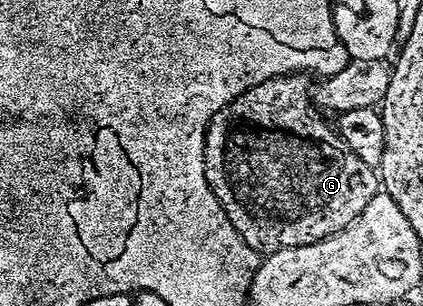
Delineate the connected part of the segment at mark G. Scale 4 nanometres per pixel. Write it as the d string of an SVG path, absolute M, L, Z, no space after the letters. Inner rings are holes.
M289 73L287 76L272 77L250 87L245 93L238 95L238 99L234 99L226 107L222 107L222 111L218 111L218 115L214 115L214 119L209 123L204 136L206 183L210 183L218 203L222 203L230 223L234 223L234 227L242 235L244 242L261 255L277 253L290 247L302 247L310 243L318 243L332 233L342 231L351 221L360 216L360 212L366 207L366 203L370 203L370 199L374 199L374 195L378 192L377 170L371 169L366 163L362 163L362 159L358 159L358 155L354 155L354 151L350 151L350 147L346 147L346 143L341 139L339 132L333 126L332 129L328 126L327 119L329 120L329 118L312 103L310 81L308 85L307 80L309 81L309 78L305 74Z

